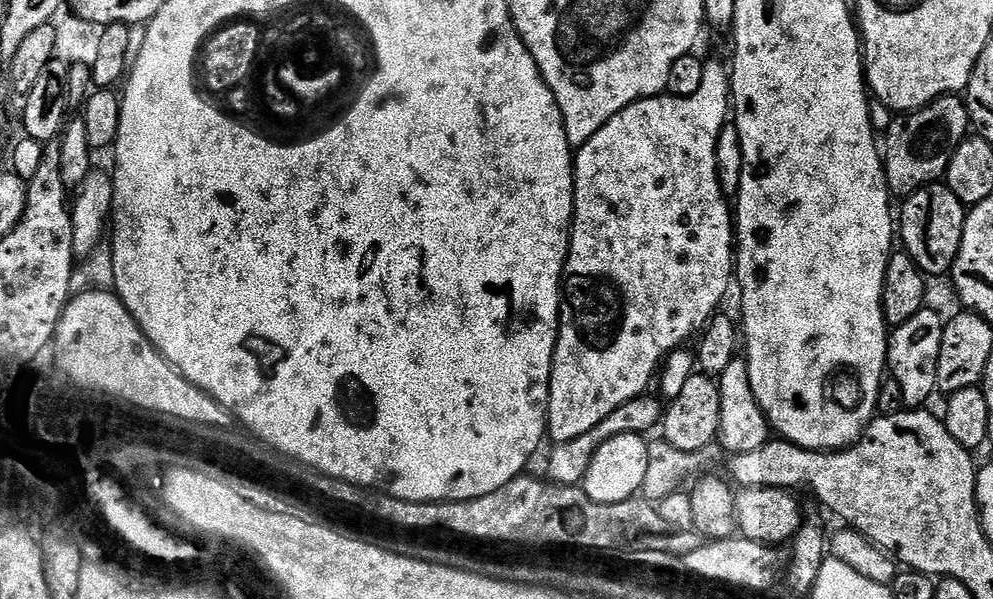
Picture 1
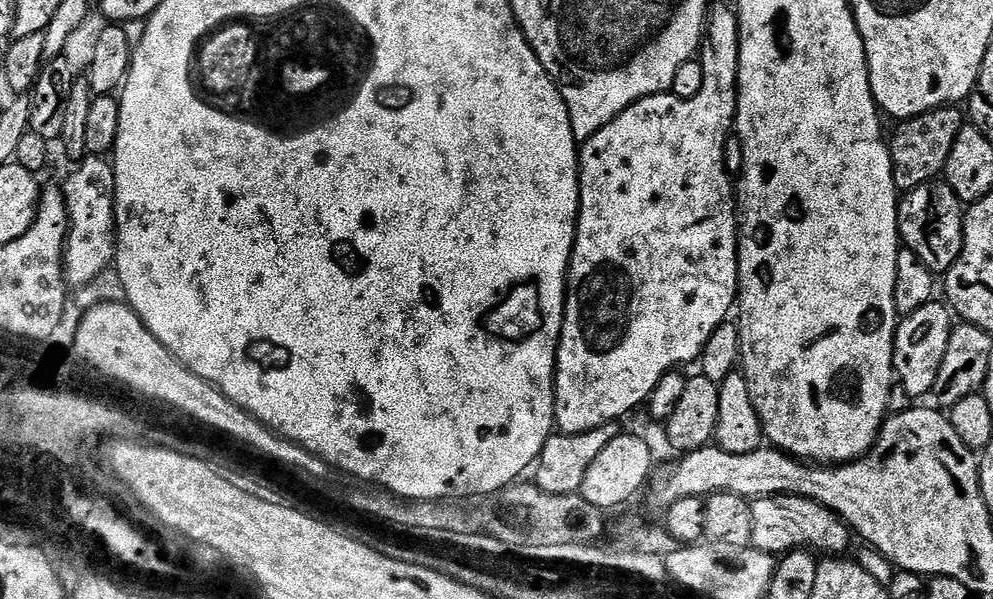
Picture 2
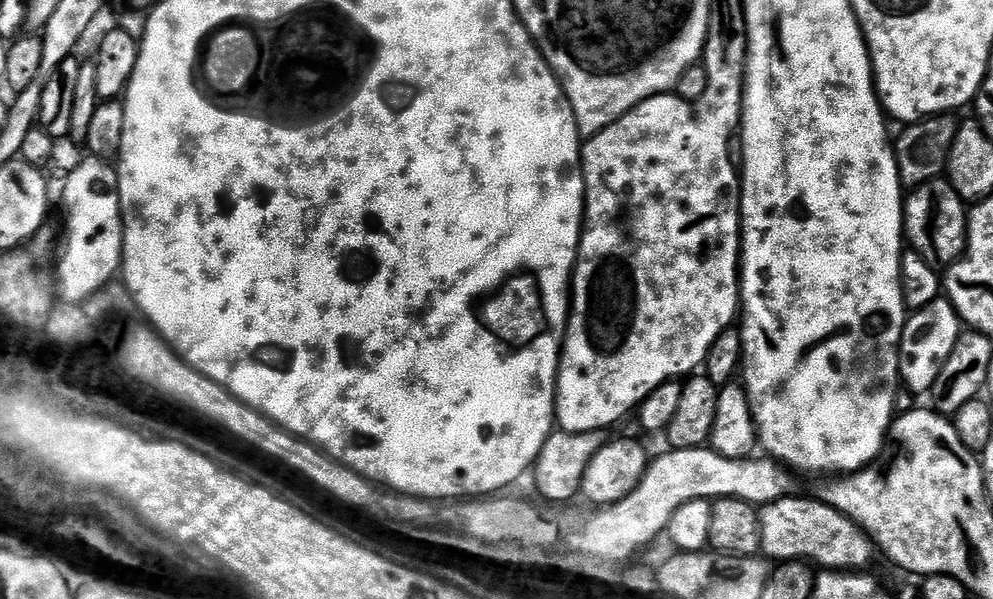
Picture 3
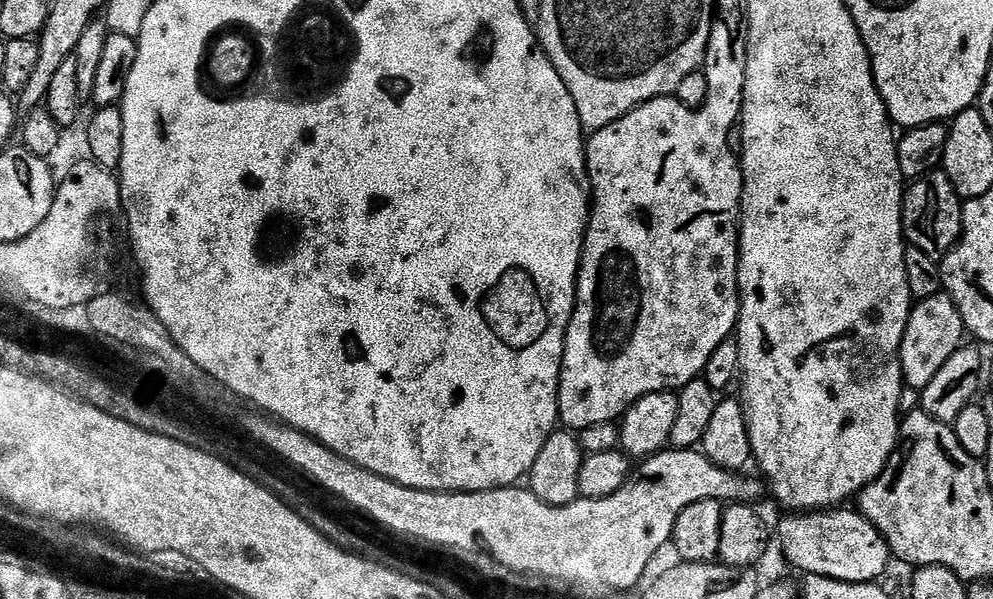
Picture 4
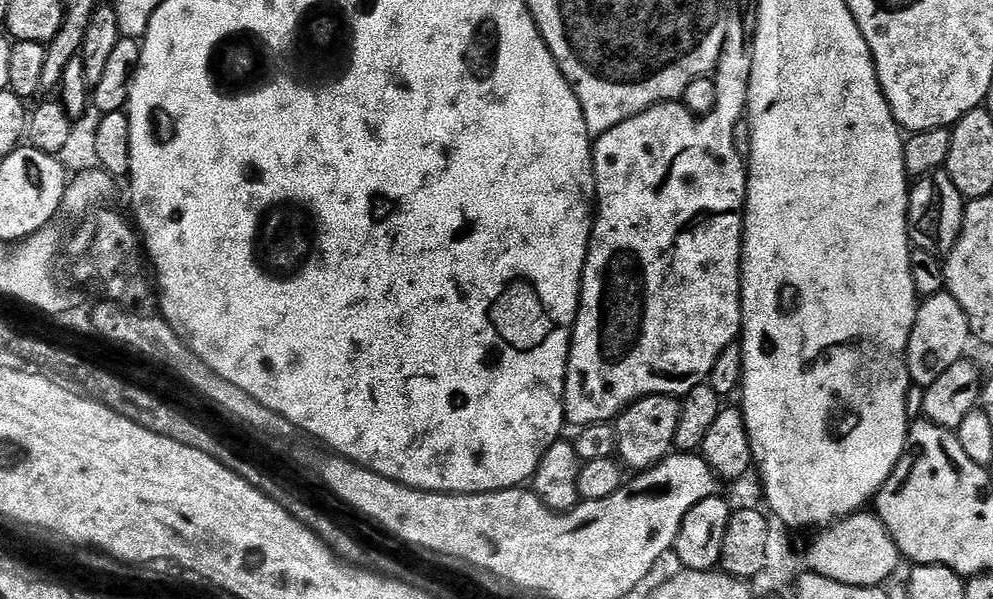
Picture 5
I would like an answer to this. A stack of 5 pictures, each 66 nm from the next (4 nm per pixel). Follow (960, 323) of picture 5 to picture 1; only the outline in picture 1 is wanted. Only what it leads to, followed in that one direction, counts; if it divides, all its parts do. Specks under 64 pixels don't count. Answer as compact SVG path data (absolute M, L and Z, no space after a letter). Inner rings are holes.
M923 307L914 318L895 325L888 338L887 371L891 379L898 382L900 393L904 399L904 408L920 410L932 395L937 395L936 375L938 374L939 347L942 344L942 334L945 321L934 310Z

